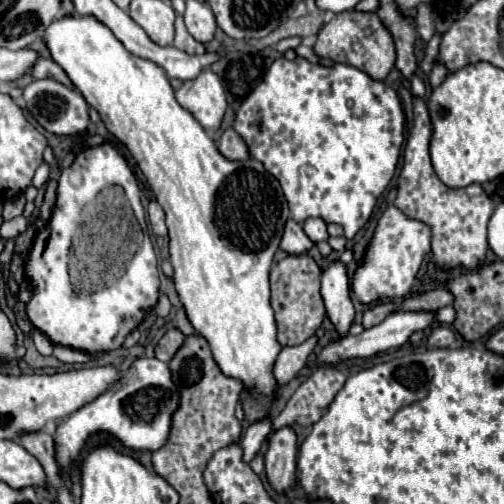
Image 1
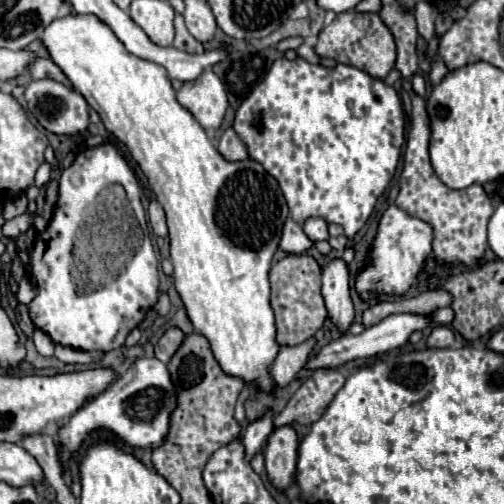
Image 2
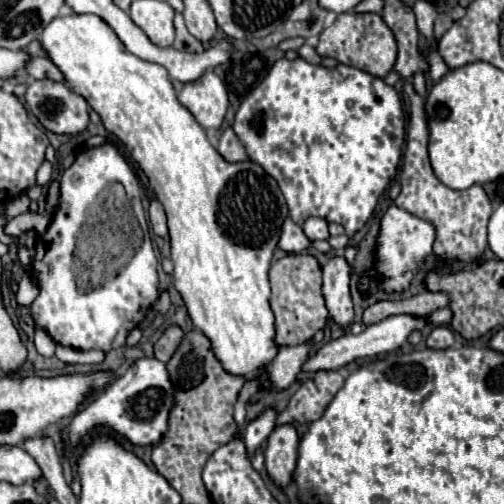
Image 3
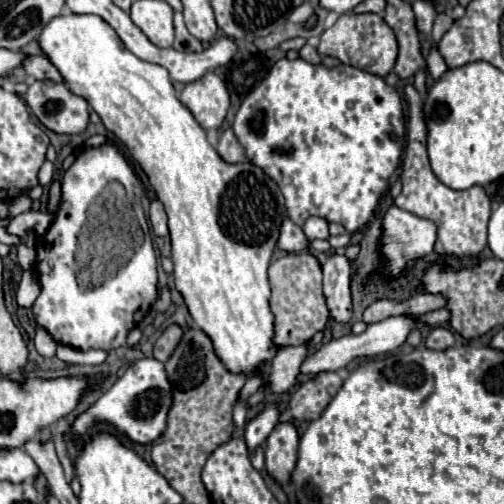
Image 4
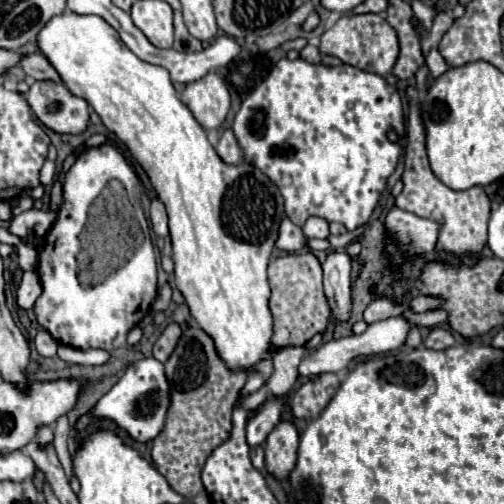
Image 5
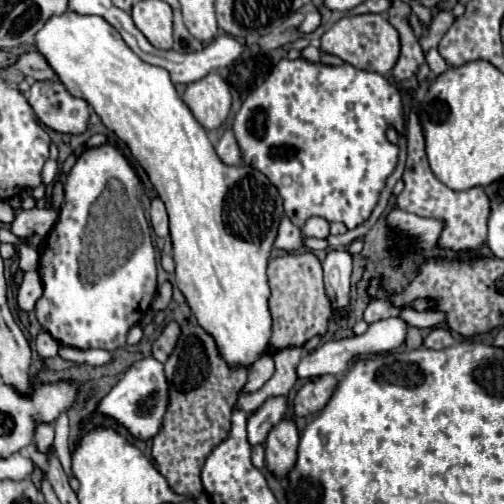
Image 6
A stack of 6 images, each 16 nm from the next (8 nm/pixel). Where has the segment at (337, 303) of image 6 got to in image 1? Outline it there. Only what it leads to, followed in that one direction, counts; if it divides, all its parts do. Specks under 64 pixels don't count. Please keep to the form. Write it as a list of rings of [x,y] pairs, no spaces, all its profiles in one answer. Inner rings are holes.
[[[332,260],[322,272],[322,298],[328,318],[344,336],[354,320],[354,306],[350,300],[350,278],[342,260]]]

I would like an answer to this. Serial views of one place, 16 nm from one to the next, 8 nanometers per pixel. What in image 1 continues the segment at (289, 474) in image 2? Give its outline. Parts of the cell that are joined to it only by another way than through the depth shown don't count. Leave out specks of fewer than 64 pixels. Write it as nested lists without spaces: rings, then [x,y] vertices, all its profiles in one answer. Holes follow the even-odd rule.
[[[284,426],[268,438],[268,450],[264,454],[266,476],[274,490],[284,492],[296,482],[296,454],[298,438],[290,426]]]

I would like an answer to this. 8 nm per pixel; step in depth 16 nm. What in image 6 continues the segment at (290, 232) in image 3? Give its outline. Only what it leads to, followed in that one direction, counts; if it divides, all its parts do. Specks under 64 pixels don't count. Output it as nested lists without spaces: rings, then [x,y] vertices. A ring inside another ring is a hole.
[[[286,216],[280,220],[274,246],[282,250],[298,250],[302,246],[302,230],[296,228]]]

